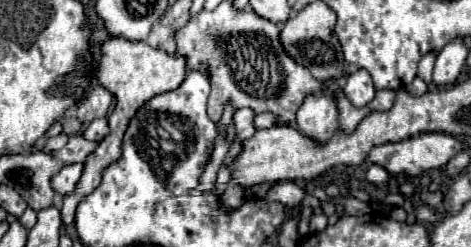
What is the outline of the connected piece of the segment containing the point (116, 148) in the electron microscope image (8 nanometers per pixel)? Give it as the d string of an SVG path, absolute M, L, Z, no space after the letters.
M112 38L112 40L104 42L100 68L98 68L98 82L106 90L110 90L114 94L116 108L108 116L110 134L98 144L98 148L94 150L90 160L86 160L84 172L82 172L82 178L80 178L76 190L70 196L64 196L64 204L62 204L62 220L64 220L64 224L72 224L74 222L74 212L76 212L78 202L96 190L96 186L100 184L100 178L102 178L102 170L110 162L116 162L120 158L122 136L124 136L124 130L126 130L130 118L136 114L136 110L146 100L150 100L152 96L178 88L184 82L186 74L188 74L188 68L186 68L186 58L184 56L168 54L164 50L150 48L146 42L130 42L130 40L124 40L124 38Z

